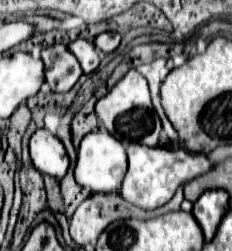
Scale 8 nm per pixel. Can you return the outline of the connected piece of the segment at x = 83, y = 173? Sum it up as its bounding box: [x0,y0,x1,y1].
[75,128,127,192]

